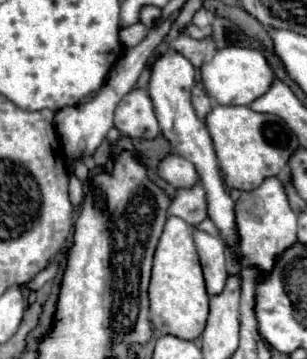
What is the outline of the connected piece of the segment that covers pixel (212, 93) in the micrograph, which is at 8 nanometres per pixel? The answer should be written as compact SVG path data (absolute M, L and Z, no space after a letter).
M238 46L222 48L222 50L216 50L216 54L210 62L202 64L202 82L206 86L208 96L212 100L216 100L216 104L248 106L256 98L264 96L270 90L270 84L274 84L274 80L276 80L276 76L272 72L268 60L264 58L264 54L260 50L254 50L254 48L238 48Z

